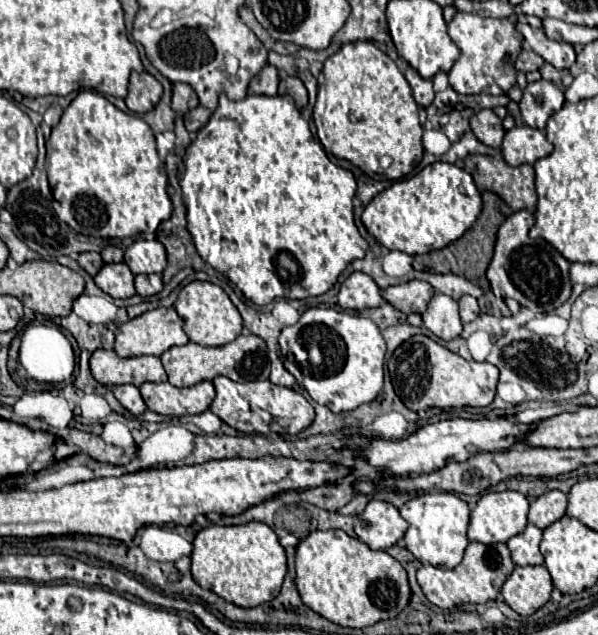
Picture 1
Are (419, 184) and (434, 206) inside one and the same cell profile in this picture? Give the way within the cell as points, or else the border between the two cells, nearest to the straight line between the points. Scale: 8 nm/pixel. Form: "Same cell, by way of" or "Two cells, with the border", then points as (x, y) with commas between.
Same cell, by way of (431, 205)

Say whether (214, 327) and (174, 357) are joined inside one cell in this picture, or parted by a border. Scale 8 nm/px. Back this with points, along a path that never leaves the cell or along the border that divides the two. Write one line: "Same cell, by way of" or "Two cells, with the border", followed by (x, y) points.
Two cells, with the border (190, 341), (201, 346), (219, 347), (233, 342), (237, 336), (241, 335)

